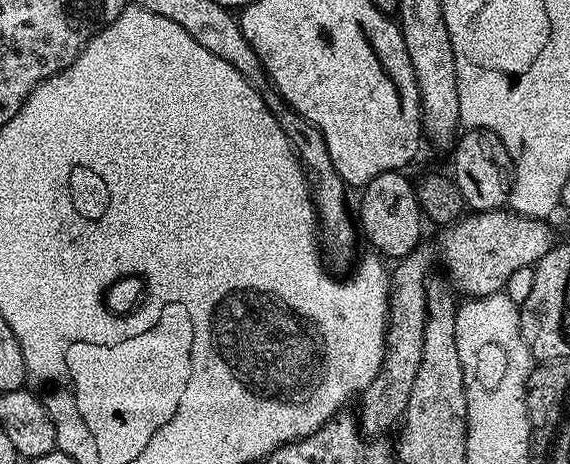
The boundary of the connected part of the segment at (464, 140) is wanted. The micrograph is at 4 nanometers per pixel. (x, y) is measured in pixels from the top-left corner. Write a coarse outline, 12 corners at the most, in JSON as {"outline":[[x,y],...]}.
{"outline":[[470,128],[455,141],[450,175],[465,205],[503,209],[512,159],[502,138]]}

